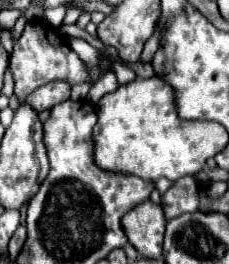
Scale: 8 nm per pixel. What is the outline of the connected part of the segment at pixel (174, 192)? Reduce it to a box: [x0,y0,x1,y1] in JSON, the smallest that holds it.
[161,176,199,218]

